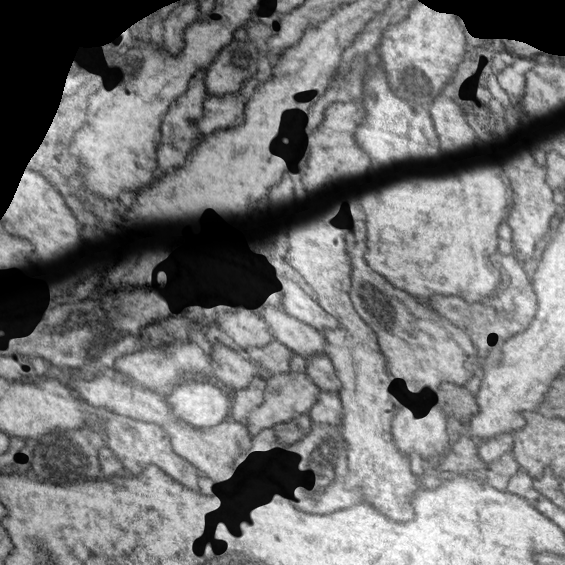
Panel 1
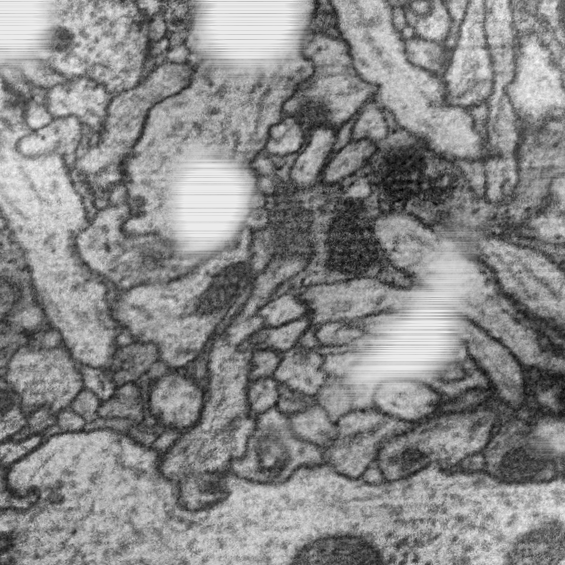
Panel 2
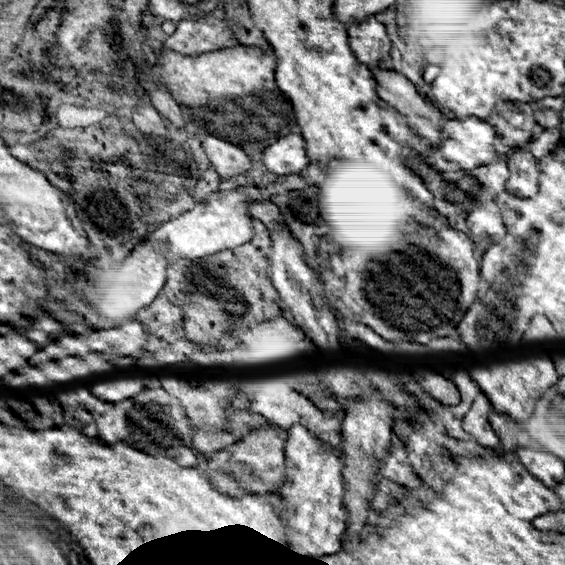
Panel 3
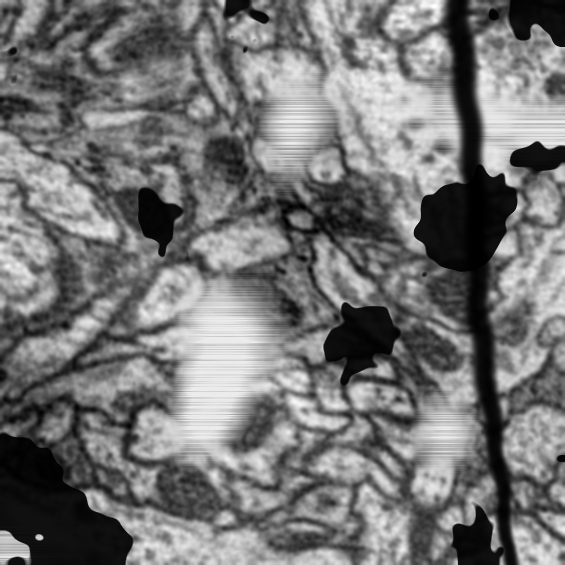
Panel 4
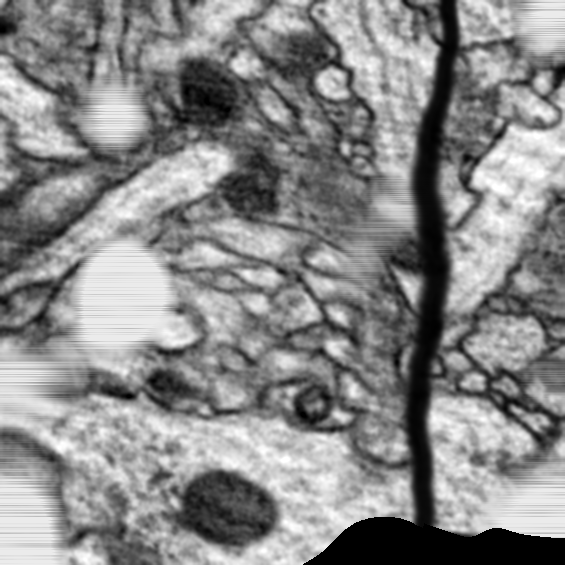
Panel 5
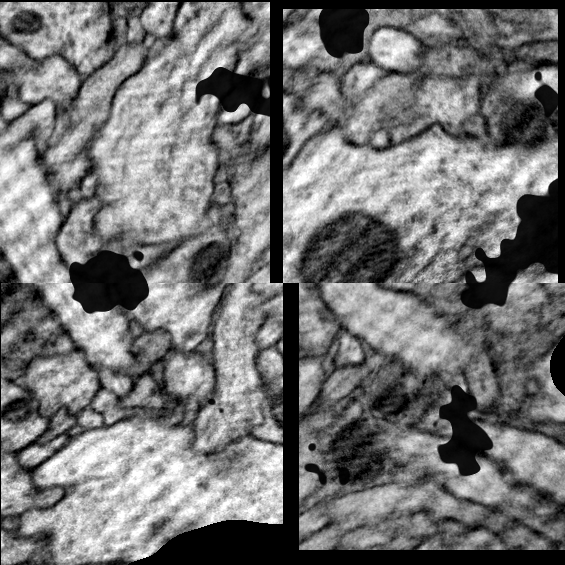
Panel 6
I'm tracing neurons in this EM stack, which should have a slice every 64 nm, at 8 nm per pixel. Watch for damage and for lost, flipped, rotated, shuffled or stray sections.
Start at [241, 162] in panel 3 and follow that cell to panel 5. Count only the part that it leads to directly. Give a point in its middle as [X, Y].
[247, 64]

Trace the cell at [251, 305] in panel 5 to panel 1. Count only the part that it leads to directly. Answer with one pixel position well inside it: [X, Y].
[159, 371]

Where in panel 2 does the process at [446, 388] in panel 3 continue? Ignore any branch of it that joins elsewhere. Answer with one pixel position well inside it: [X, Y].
[127, 404]

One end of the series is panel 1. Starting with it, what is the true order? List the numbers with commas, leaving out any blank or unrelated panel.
1, 6, 2, 5, 4, 3

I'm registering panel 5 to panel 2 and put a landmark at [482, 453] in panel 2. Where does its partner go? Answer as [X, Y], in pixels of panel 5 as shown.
[91, 374]

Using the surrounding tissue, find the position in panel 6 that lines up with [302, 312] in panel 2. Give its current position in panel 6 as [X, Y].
[319, 527]

